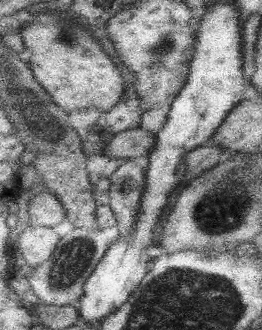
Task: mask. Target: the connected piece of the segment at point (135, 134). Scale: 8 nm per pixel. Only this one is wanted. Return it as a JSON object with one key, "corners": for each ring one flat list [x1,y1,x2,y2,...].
{"corners":[[142,127,120,131,105,148,109,159,137,158,145,160,156,147,156,135]]}

